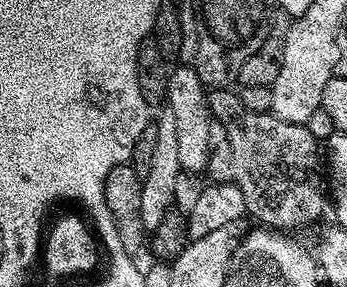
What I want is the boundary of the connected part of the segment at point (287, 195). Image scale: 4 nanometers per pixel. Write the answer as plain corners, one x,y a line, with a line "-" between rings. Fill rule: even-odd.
210,89
207,94
209,112
214,121
227,133
231,147
232,183
243,193
246,213
253,216
260,225
273,230
289,230
300,223
315,221
325,208
324,175
317,171
319,166
320,143
302,124
283,122
270,112
253,113
241,102
240,95
232,89

